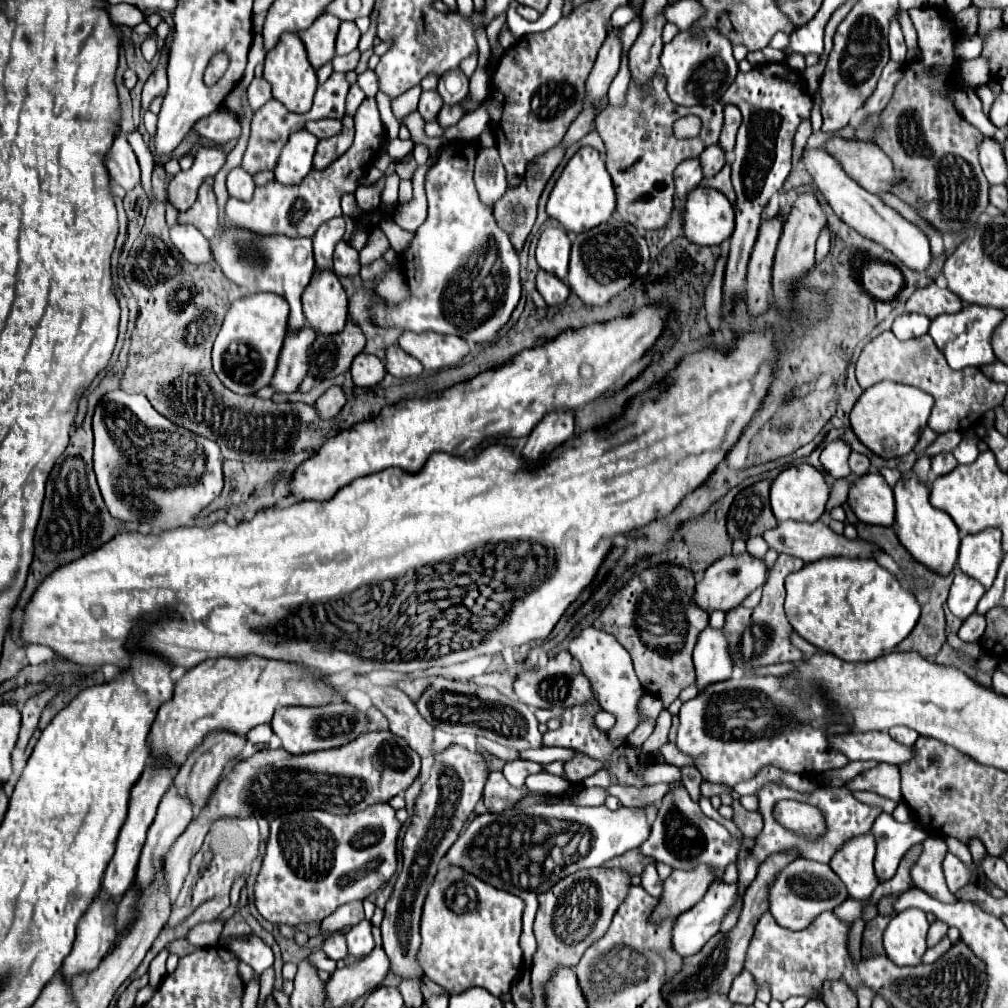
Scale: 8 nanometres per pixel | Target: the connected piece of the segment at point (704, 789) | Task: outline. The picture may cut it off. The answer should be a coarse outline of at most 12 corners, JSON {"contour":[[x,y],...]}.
{"contour":[[705,781],[701,792],[711,798],[722,793],[731,793],[732,788],[724,783]]}

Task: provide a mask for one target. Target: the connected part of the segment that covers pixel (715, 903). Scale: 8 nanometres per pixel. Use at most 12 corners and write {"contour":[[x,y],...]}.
{"contour":[[713,883],[679,915],[673,947],[697,953],[739,899],[737,883]]}

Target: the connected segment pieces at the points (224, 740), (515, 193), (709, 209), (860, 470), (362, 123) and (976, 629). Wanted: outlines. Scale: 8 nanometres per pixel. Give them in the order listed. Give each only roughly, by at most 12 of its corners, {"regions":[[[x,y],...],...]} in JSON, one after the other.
{"regions":[[[229,731],[209,735],[185,767],[175,787],[203,809],[225,763],[247,739]],[[565,145],[537,155],[523,183],[493,207],[517,251],[537,217],[537,201]],[[711,187],[685,199],[683,235],[721,245],[735,227],[729,199]],[[861,453],[849,455],[853,475],[869,471],[869,459]],[[375,99],[355,115],[355,141],[297,187],[273,179],[227,221],[259,235],[313,237],[341,215],[341,195],[367,181],[385,143]],[[969,615],[959,637],[975,643],[985,633],[985,617]]]}

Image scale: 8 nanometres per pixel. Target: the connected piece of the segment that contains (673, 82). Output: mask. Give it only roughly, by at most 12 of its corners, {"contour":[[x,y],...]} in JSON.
{"contour":[[681,31],[661,67],[677,105],[713,105],[737,75],[721,31]]}

